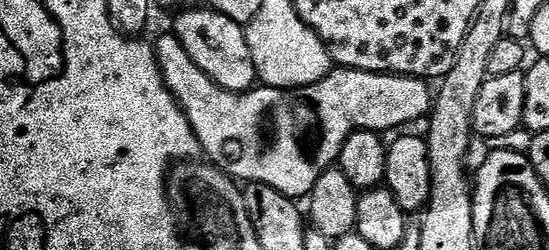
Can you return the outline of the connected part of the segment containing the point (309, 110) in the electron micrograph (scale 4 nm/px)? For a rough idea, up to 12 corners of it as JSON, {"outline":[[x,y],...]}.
{"outline":[[154,48],[203,156],[311,194],[352,133],[432,112],[419,77],[336,67],[299,89],[220,89]]}

